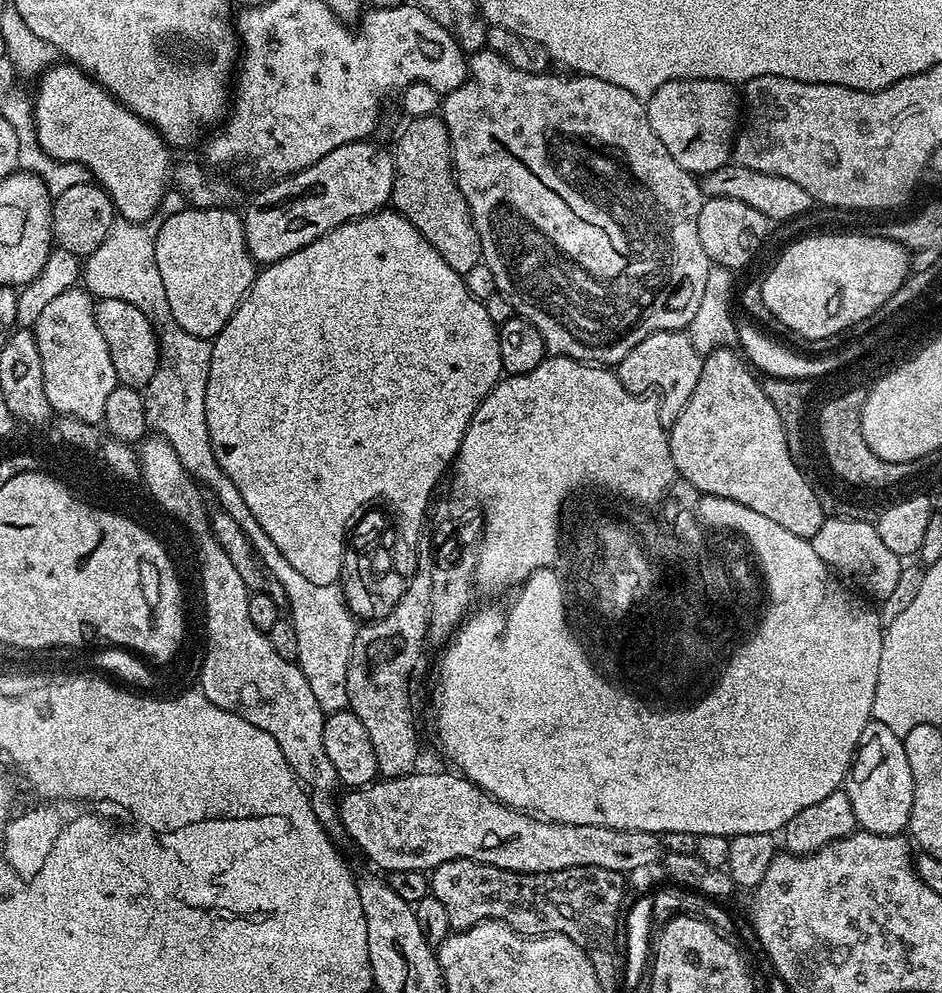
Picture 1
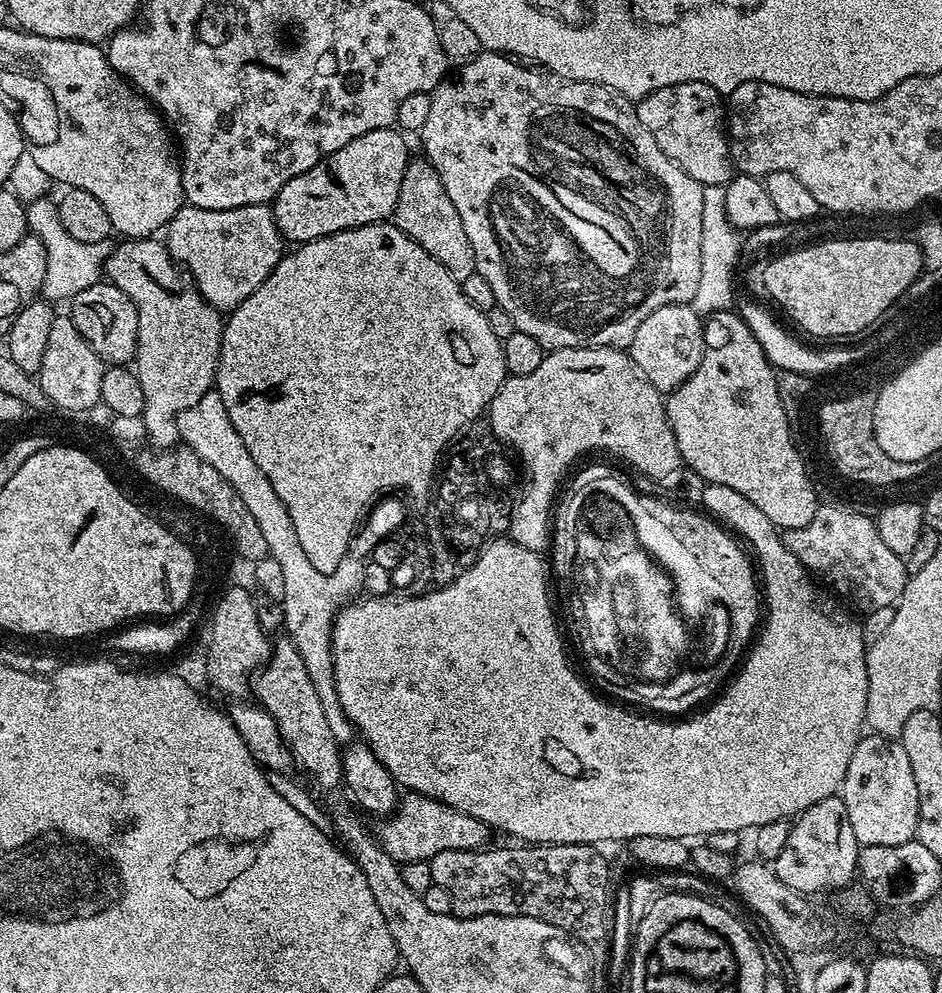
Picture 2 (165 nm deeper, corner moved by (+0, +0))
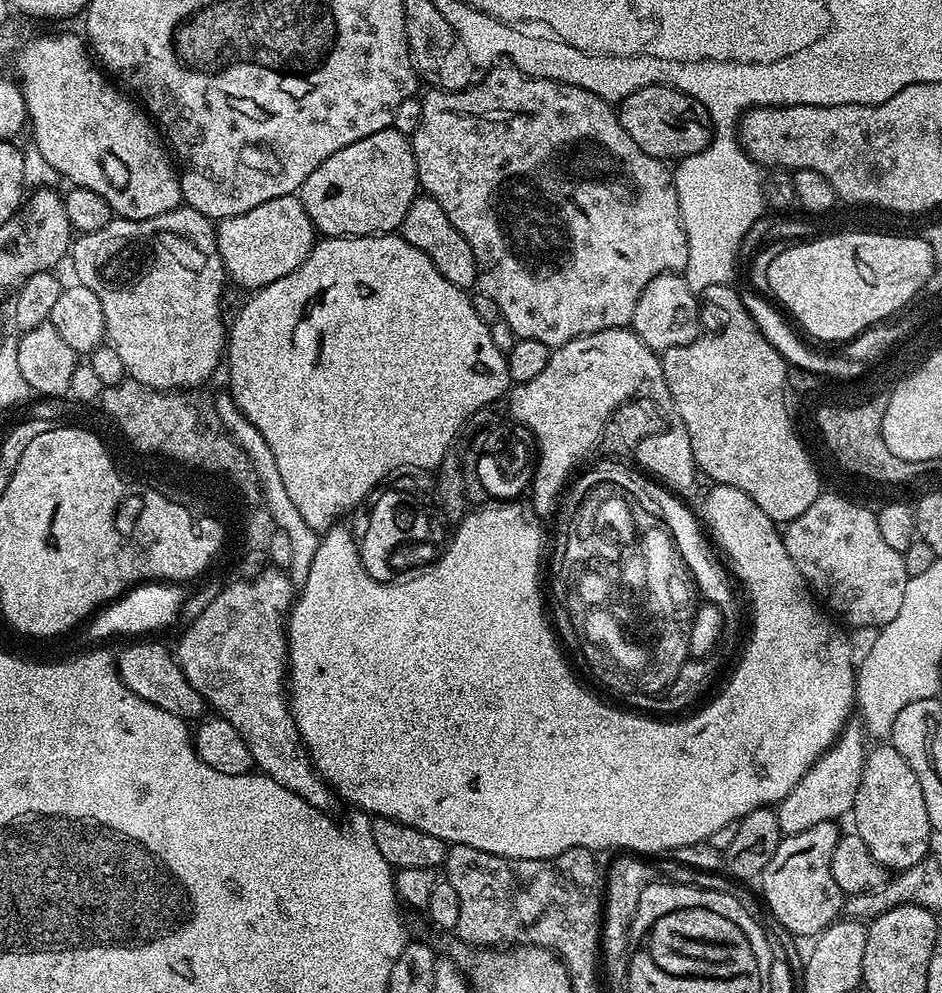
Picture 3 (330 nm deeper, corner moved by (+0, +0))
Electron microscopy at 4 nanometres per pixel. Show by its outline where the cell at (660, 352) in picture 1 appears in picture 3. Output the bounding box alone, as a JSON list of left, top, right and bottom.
[630,272,700,354]

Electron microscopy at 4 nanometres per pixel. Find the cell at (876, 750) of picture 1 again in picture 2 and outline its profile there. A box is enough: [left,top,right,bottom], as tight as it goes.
[842,735,918,846]

